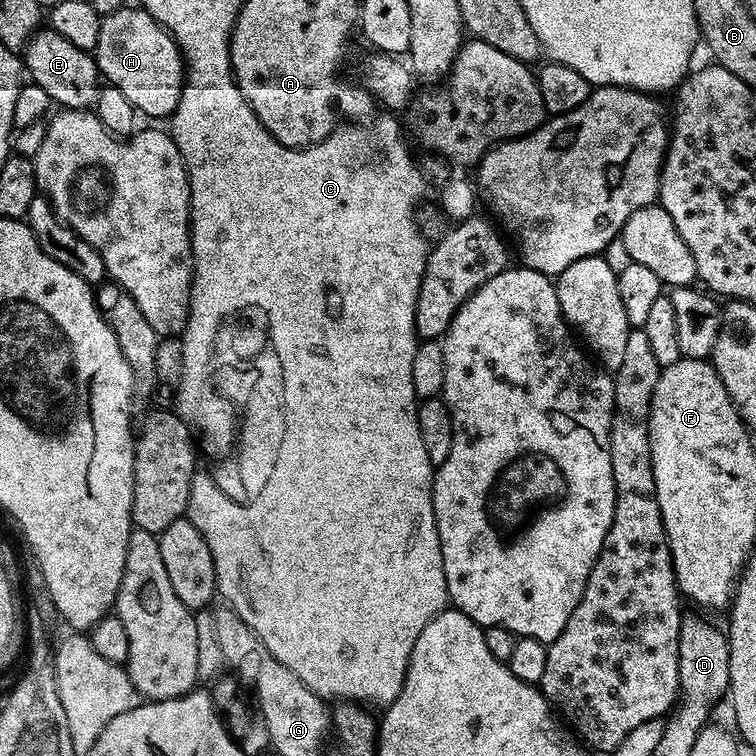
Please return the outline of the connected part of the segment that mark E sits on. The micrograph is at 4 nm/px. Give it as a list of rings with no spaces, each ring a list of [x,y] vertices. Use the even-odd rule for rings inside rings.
[[[41,27],[28,39],[28,45],[22,49],[22,64],[27,75],[28,72],[32,75],[29,76],[31,83],[42,86],[42,90],[50,94],[53,105],[64,110],[88,110],[95,105],[102,84],[93,53],[78,50],[74,42],[66,42],[66,38],[62,38],[62,34],[52,27]]]

